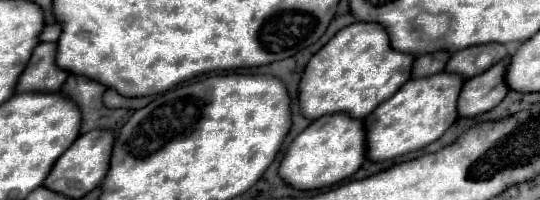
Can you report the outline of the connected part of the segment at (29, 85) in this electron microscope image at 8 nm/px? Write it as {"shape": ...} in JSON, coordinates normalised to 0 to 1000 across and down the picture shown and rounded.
{"shape":[[[74,215],[59,295],[52,305],[44,365],[37,375],[30,465],[44,455],[111,455],[126,355],[104,315],[104,215]]]}

